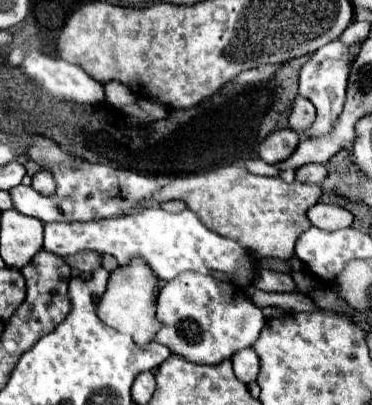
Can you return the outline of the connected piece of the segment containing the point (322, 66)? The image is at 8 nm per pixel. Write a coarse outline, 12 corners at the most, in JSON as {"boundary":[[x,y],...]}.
{"boundary":[[330,41],[302,67],[298,91],[316,107],[306,137],[342,113],[350,47]]}

